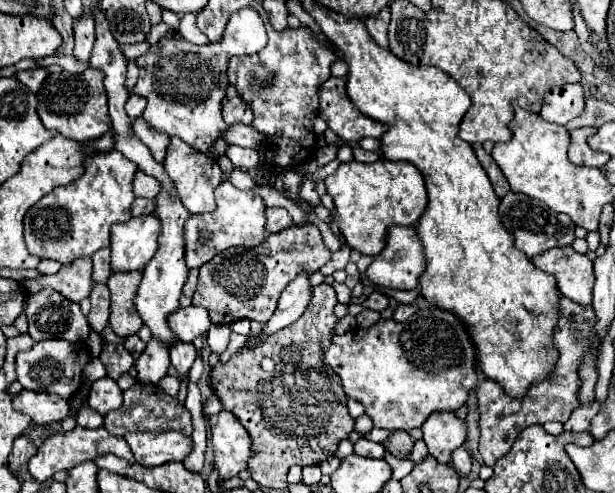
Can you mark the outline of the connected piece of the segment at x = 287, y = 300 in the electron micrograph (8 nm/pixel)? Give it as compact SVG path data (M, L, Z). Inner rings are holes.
M302 272L282 292L280 304L276 306L276 312L264 324L264 328L256 336L248 336L246 342L236 350L236 354L244 352L246 348L256 348L256 344L260 344L260 340L264 340L264 336L270 336L272 332L278 332L280 328L286 328L288 324L294 324L304 314L304 310L310 302L310 296L312 296L312 286L308 282L308 274Z

